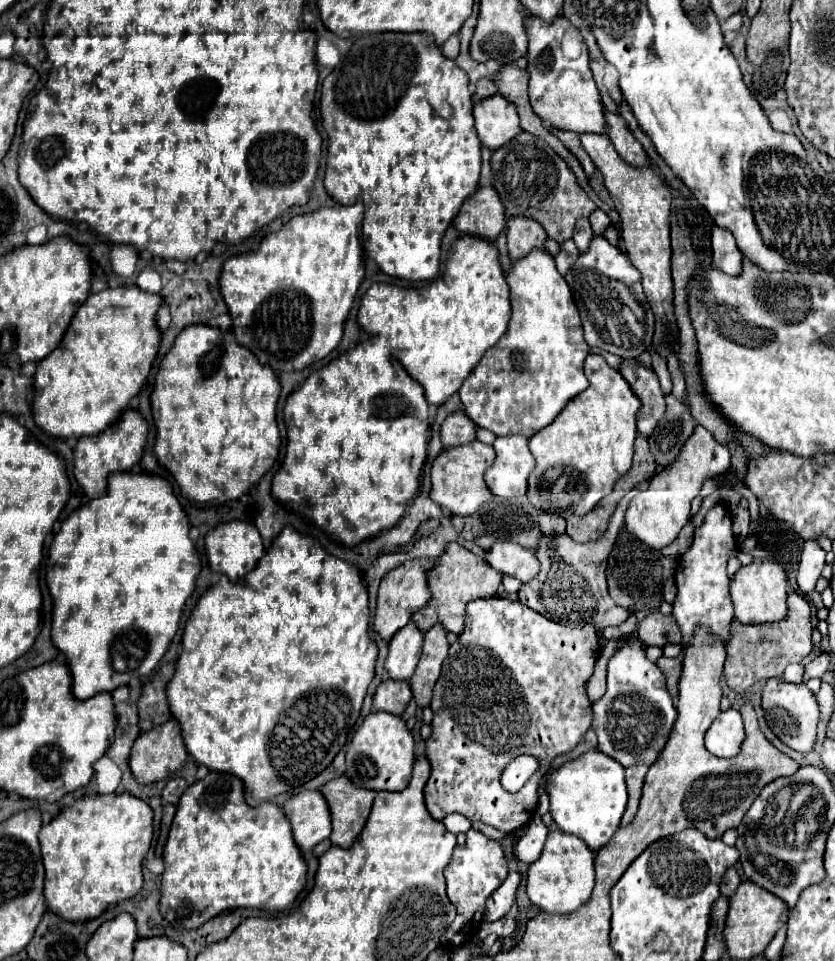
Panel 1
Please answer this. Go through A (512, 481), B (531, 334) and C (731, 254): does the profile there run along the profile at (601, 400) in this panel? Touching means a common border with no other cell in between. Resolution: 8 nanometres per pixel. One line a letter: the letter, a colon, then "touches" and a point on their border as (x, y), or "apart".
A: touches (532, 468)
B: touches (569, 401)
C: apart

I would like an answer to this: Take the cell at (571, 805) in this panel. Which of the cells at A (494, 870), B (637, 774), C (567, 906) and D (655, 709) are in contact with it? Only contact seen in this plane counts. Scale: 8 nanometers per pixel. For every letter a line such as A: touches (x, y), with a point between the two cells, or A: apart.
A: apart
B: touches (627, 799)
C: touches (576, 836)
D: touches (611, 758)

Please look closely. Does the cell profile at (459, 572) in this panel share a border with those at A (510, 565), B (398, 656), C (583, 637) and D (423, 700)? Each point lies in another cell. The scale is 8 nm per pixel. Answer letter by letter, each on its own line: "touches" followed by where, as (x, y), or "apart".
A: touches (493, 567)
B: touches (417, 626)
C: touches (466, 608)
D: touches (434, 624)

